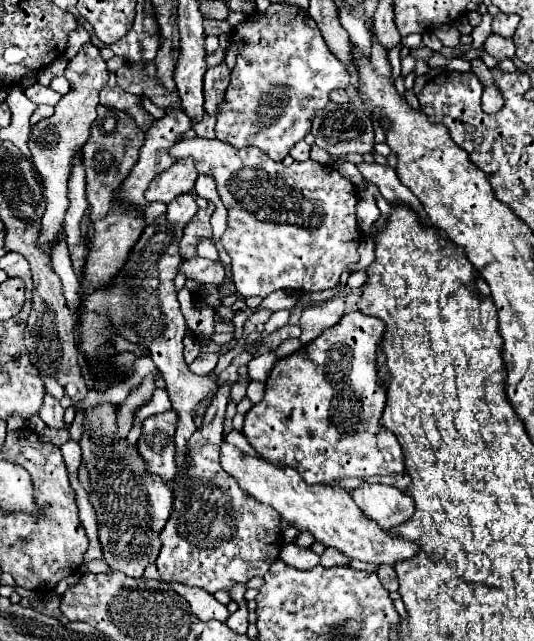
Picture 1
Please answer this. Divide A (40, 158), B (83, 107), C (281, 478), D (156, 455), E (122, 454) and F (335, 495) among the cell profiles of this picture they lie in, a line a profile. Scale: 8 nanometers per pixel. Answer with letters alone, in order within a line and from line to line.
A B
C F
D
E

